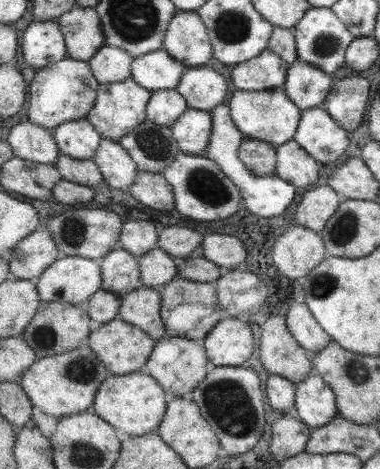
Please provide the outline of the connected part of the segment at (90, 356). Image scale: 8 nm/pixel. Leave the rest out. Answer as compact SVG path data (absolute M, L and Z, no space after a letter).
M89 344L82 345L78 349L73 349L68 353L51 355L50 357L38 358L33 366L23 375L21 386L25 388L26 393L30 396L34 406L39 407L44 413L57 418L79 414L88 407L95 405L96 397L102 382L110 376L109 368L96 355L96 352Z

